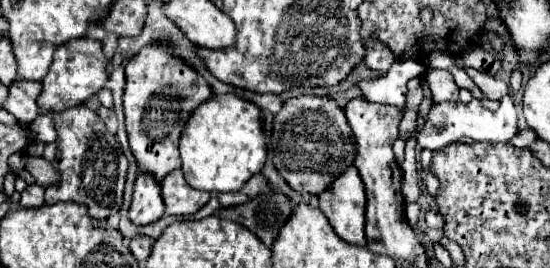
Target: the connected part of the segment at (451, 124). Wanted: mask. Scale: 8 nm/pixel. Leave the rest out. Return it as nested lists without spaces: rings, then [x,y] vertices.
[[[503,97],[499,109],[493,113],[489,109],[485,109],[481,105],[479,99],[471,99],[469,103],[461,103],[461,101],[447,101],[447,105],[435,105],[431,107],[429,115],[427,115],[427,123],[425,129],[419,133],[417,143],[423,149],[443,149],[445,145],[451,145],[455,141],[461,141],[463,137],[469,137],[473,141],[503,141],[509,143],[515,135],[519,133],[517,127],[517,111],[513,105],[511,97]]]

